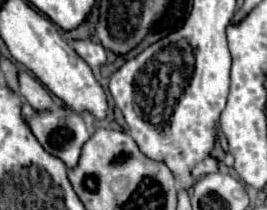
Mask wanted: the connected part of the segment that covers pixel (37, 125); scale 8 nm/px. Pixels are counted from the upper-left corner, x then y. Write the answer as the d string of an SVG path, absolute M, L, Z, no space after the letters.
M69 107L43 111L31 117L29 127L45 151L59 157L69 169L77 165L83 143L89 139L85 121Z

